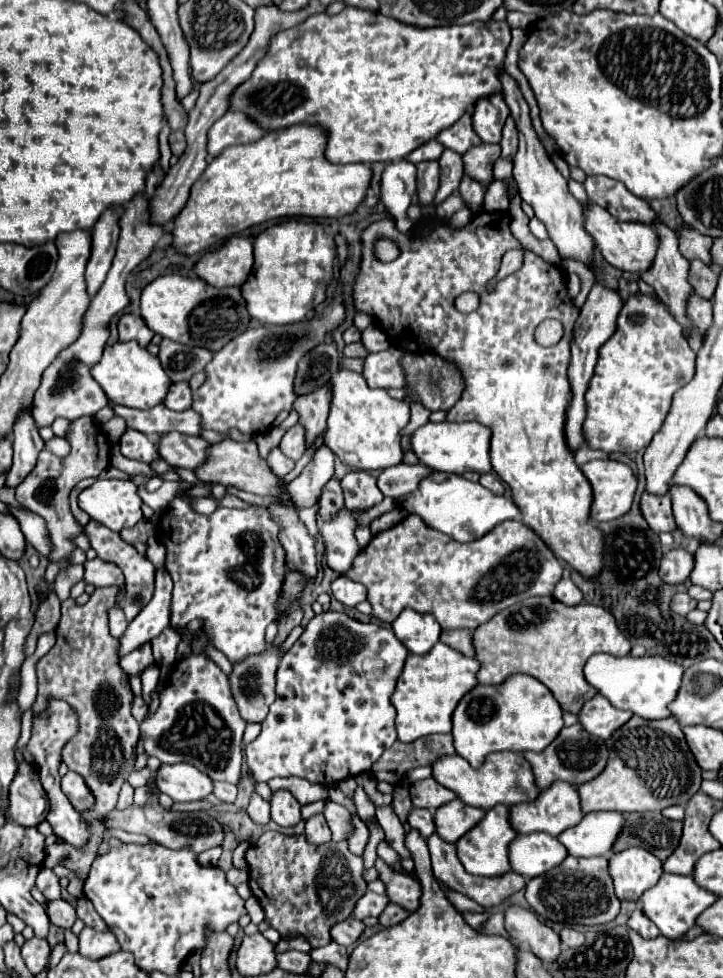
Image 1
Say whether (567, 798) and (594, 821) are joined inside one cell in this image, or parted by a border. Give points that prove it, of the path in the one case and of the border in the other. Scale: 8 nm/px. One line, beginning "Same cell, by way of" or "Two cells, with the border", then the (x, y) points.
Two cells, with the border (558, 837), (559, 834), (562, 834), (565, 830), (567, 830), (567, 828), (572, 828), (573, 826), (576, 826), (583, 819), (584, 815)

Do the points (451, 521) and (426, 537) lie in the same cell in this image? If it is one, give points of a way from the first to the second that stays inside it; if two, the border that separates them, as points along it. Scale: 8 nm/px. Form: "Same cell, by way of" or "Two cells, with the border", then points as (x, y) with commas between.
Two cells, with the border (409, 514), (418, 514), (427, 526), (447, 534), (447, 536), (460, 543), (479, 540), (479, 538), (482, 538), (495, 528), (497, 524), (506, 521)

